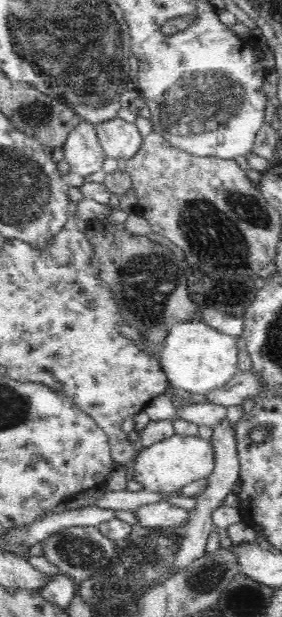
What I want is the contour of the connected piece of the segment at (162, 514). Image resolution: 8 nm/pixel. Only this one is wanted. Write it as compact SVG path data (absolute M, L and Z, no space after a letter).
M159 501L139 506L133 512L141 528L169 528L185 525L189 511L171 505L168 501Z

